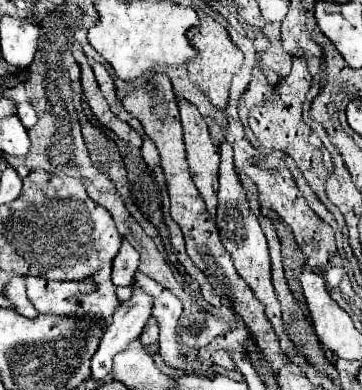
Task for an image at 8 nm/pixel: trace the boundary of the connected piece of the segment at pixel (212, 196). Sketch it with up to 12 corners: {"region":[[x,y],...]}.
{"region":[[178,100],[192,180],[216,216],[218,148],[194,104]]}

